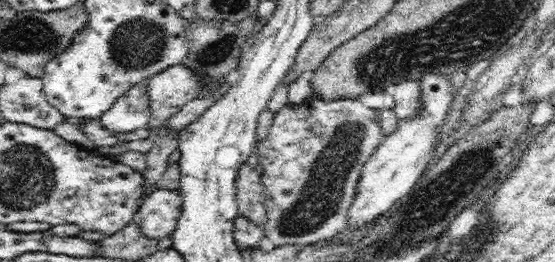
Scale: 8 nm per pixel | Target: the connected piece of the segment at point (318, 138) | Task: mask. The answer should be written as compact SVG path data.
M312 96L309 103L291 104L281 109L279 113L275 113L272 119L272 124L269 130L269 135L258 145L256 149L260 154L259 163L264 168L262 173L262 184L265 186L265 220L262 221L263 235L277 246L278 244L297 243L297 244L313 244L323 239L331 239L337 233L345 231L345 213L349 209L349 203L353 201L353 189L357 185L359 173L362 165L367 161L368 157L373 155L373 152L380 146L380 143L385 139L384 127L381 127L380 116L382 111L371 109L365 103L356 99L343 99L324 103L323 101L315 101Z

